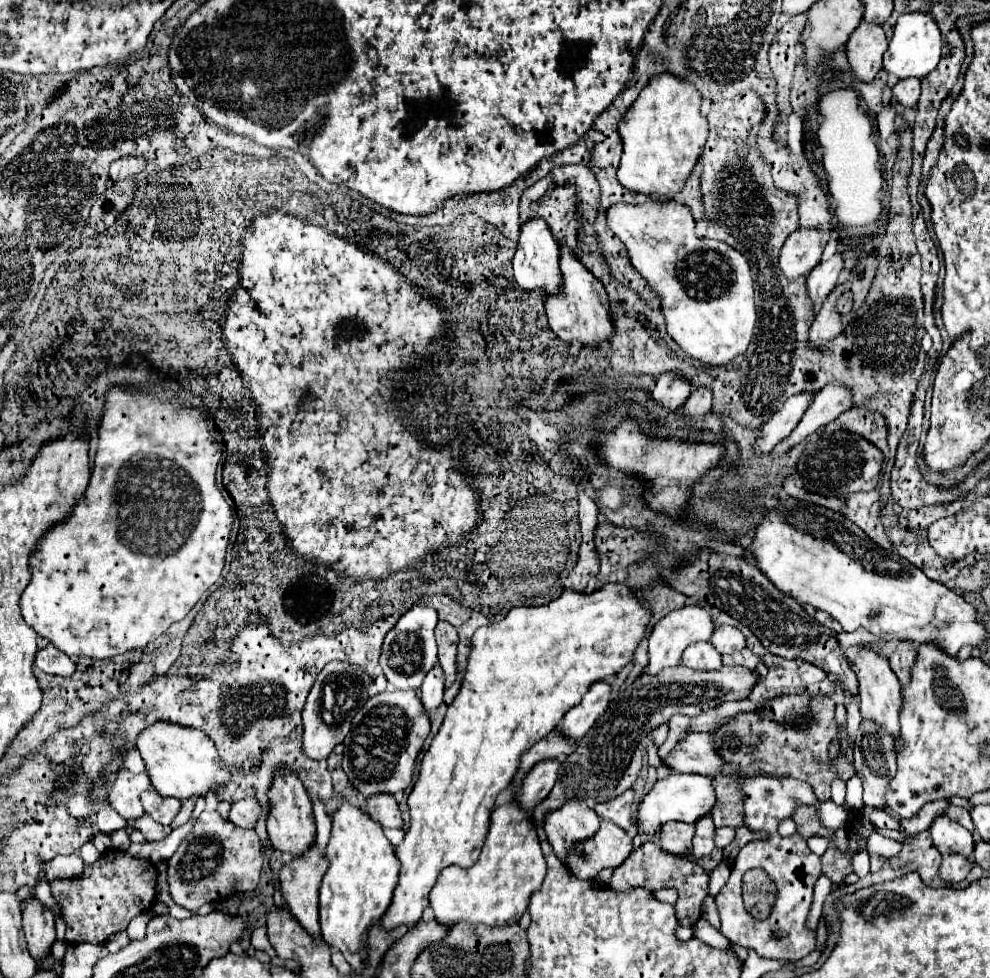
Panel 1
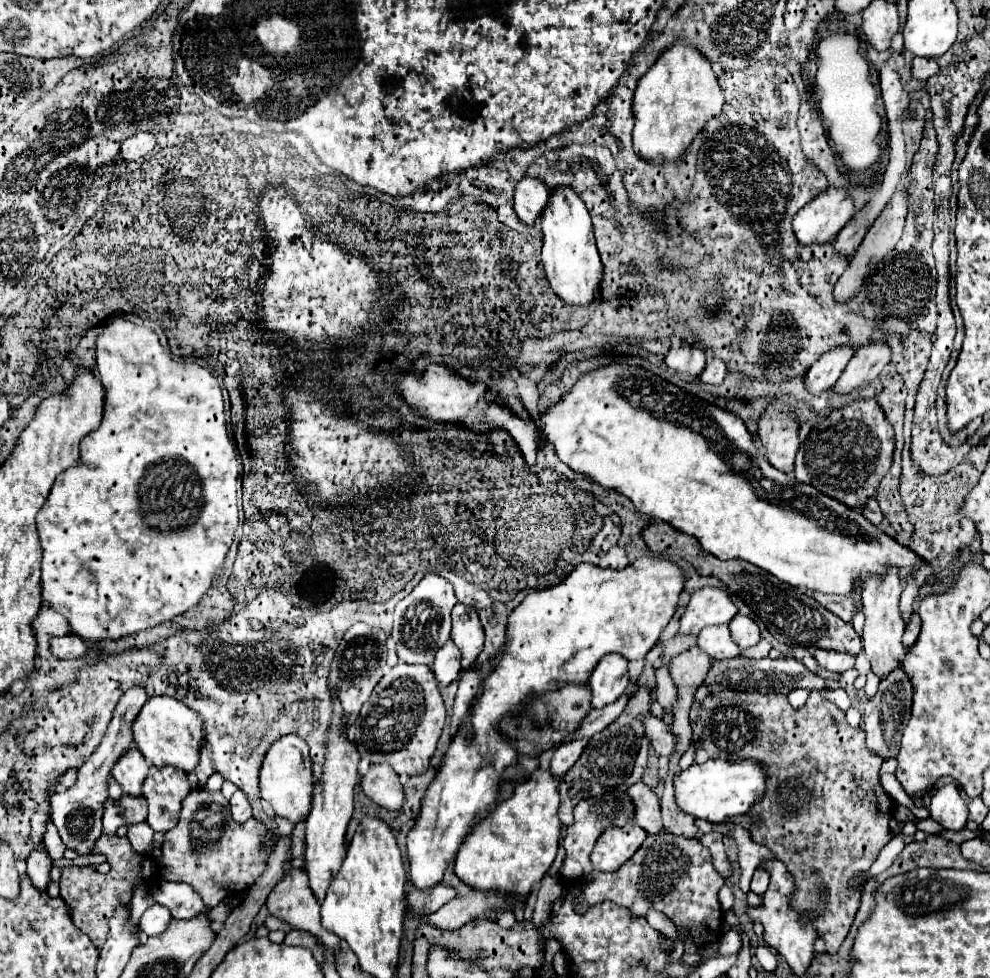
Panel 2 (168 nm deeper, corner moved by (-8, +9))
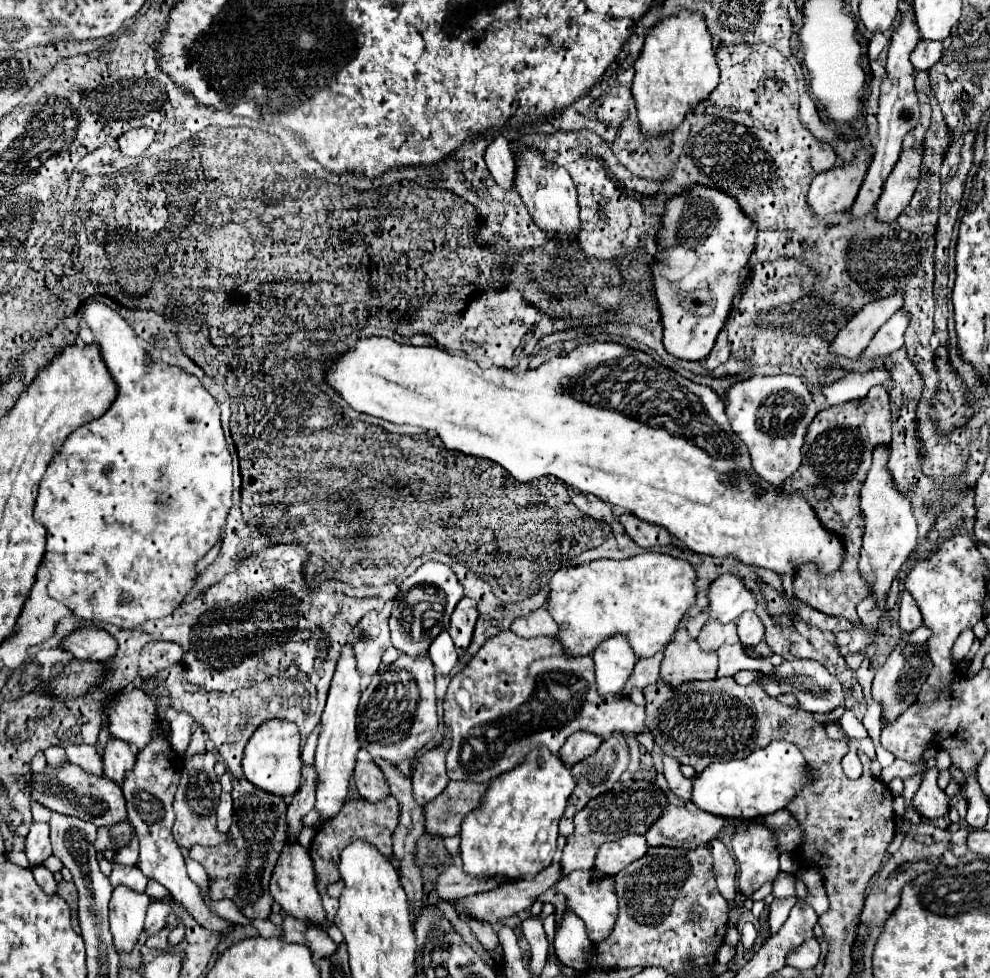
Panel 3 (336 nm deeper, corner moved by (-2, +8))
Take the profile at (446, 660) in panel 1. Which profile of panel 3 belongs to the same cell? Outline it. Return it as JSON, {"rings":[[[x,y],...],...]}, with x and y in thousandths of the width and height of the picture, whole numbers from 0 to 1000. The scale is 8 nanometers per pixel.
{"rings":[[[469,610],[459,627],[457,627],[457,633],[455,633],[455,649],[459,653],[459,660],[461,660],[461,666],[463,670],[467,672],[475,660],[475,653],[477,653],[477,647],[479,647],[479,639],[481,639],[481,631],[483,631],[483,625],[481,625],[481,615],[479,612],[473,612]]]}

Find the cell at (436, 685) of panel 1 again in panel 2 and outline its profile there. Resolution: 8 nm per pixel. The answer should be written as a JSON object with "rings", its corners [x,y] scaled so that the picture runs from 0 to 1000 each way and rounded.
{"rings":[[[453,654],[440,669],[440,675],[436,679],[436,685],[440,689],[440,695],[444,703],[455,701],[465,691],[465,665],[459,661],[457,654]]]}

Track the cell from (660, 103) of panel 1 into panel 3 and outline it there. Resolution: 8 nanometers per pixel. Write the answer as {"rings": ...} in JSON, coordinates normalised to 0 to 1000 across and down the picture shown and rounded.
{"rings":[[[687,11],[685,15],[673,17],[667,21],[663,28],[659,28],[653,36],[653,44],[646,52],[646,58],[640,64],[642,77],[640,77],[640,87],[638,87],[638,97],[642,103],[644,111],[644,122],[653,138],[667,138],[673,134],[683,132],[693,113],[701,113],[701,109],[711,103],[725,87],[725,64],[723,64],[723,54],[719,48],[719,36],[711,24],[711,17],[707,13],[699,11]]]}

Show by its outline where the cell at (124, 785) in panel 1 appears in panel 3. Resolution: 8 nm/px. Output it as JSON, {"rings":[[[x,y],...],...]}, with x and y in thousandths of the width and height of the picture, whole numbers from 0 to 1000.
{"rings":[[[113,754],[105,764],[103,778],[105,778],[105,792],[121,803],[125,799],[125,790],[135,784],[137,772],[133,764],[129,764],[129,760]]]}

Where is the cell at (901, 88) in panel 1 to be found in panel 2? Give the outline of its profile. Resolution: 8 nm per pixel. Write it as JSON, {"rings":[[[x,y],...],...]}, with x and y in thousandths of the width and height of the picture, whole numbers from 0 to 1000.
{"rings":[[[923,59],[921,61],[921,80],[935,84],[939,78],[943,78],[947,74],[947,65],[941,59]]]}

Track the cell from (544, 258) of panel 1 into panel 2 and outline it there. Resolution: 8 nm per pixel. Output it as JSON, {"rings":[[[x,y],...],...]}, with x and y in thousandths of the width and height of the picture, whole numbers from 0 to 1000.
{"rings":[[[529,180],[519,194],[519,215],[531,231],[539,231],[541,225],[547,221],[554,202],[554,192],[545,184]]]}

